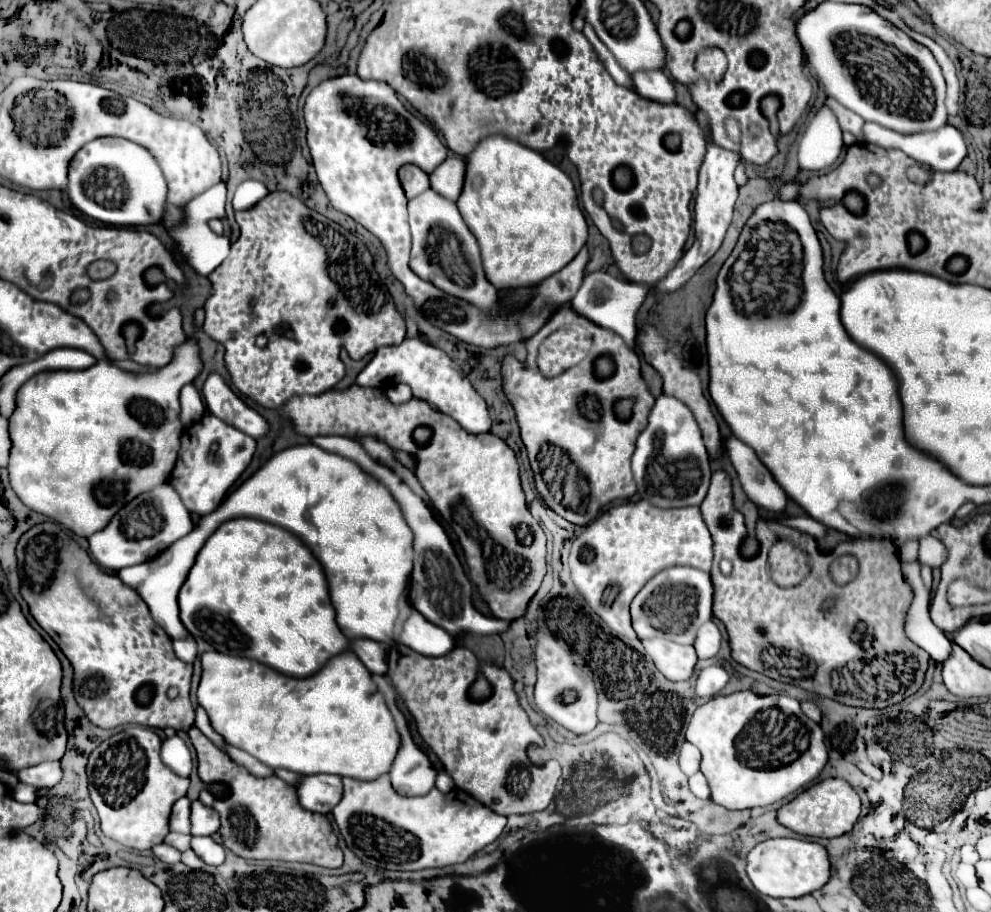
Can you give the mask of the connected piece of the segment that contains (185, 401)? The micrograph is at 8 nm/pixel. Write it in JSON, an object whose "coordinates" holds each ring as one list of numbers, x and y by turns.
{"coordinates":[[185,385,181,389,181,423,185,427,191,427,193,423,197,423,203,413,205,413,205,407,203,407,203,401,201,401,201,395,197,393,197,389,193,385]]}

